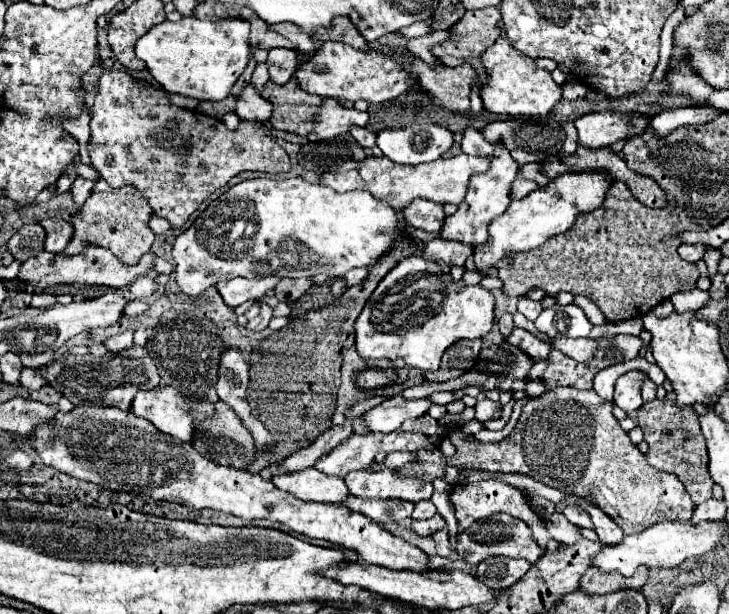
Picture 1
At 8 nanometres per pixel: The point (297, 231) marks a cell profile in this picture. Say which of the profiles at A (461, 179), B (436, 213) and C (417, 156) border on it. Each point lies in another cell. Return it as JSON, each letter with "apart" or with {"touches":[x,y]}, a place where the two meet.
{"A":{"touches":[362,188]},"B":{"touches":[402,219]},"C":"apart"}

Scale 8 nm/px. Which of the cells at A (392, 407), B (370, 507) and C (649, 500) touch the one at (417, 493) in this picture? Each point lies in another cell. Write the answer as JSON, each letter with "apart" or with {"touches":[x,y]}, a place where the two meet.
{"A":"apart","B":{"touches":[382,499]},"C":{"touches":[411,476]}}

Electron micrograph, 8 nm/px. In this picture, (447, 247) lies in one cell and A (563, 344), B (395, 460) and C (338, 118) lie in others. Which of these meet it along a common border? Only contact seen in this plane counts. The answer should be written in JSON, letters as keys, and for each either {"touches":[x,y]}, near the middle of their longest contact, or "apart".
{"A":"apart","B":"apart","C":"apart"}

